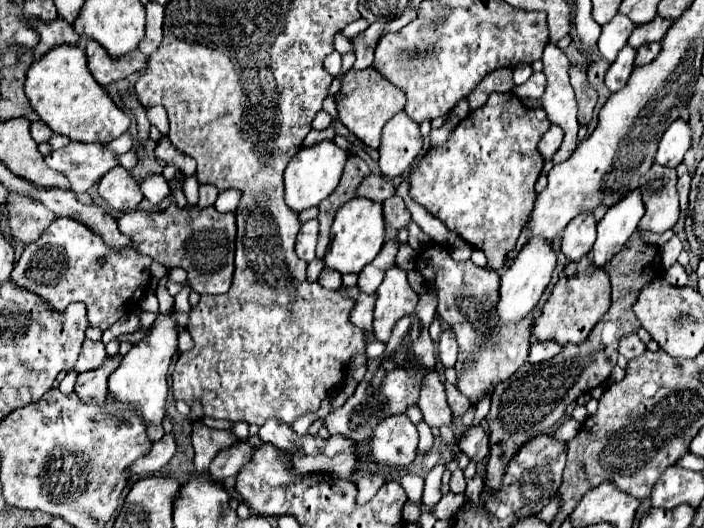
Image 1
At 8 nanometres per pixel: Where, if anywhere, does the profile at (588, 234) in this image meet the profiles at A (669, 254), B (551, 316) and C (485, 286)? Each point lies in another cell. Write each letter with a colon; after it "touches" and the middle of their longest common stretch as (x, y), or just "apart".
A: apart
B: touches (580, 258)
C: apart

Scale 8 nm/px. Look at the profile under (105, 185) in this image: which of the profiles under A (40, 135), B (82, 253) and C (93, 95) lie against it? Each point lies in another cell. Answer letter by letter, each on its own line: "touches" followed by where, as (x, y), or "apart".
A: apart
B: apart
C: apart

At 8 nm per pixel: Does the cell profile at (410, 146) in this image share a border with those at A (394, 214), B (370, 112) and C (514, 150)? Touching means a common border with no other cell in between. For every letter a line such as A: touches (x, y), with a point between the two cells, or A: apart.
A: apart
B: touches (385, 124)
C: touches (414, 164)

